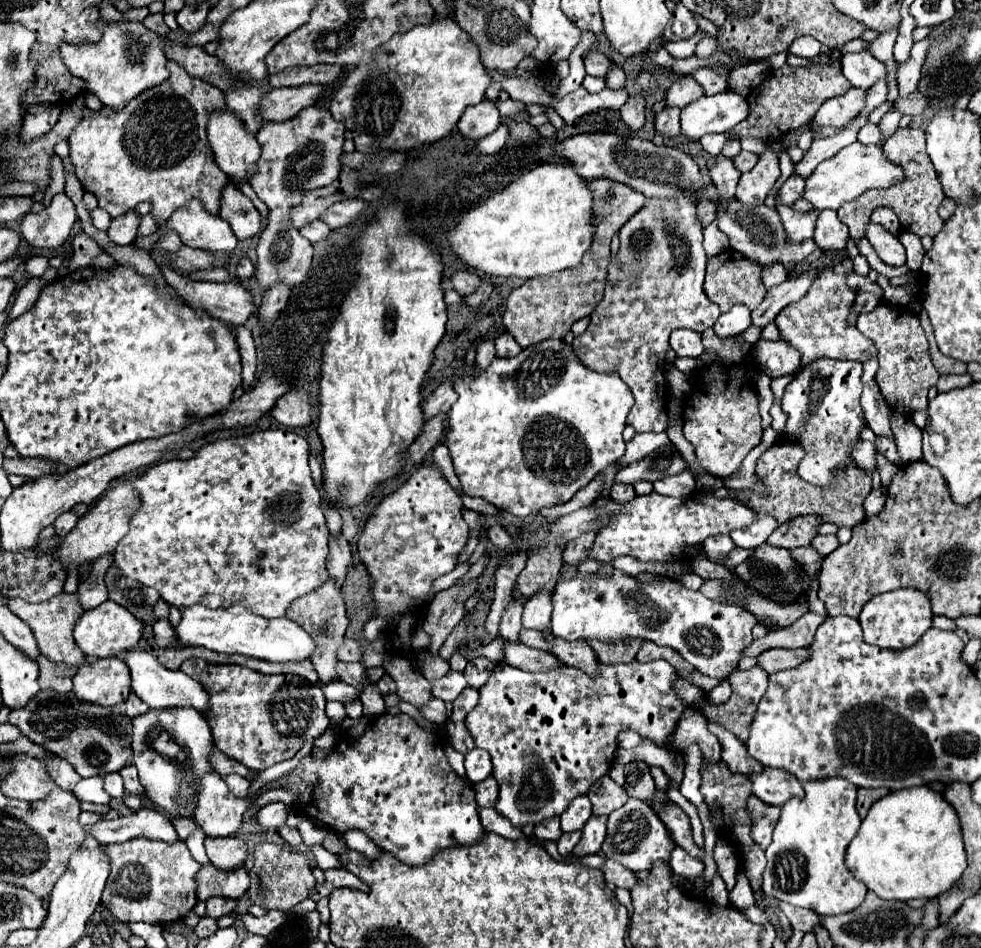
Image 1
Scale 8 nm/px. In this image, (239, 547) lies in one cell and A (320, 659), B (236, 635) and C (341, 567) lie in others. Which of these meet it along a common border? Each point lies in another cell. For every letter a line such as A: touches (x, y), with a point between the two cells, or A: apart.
A: touches (304, 594)
B: touches (231, 605)
C: touches (326, 556)

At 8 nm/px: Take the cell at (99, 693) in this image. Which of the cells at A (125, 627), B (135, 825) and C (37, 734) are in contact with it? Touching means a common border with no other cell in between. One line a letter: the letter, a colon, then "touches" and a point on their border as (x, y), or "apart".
A: touches (104, 657)
B: apart
C: touches (94, 703)

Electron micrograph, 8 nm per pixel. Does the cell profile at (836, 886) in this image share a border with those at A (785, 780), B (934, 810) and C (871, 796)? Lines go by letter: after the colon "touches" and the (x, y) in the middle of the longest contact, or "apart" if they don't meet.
A: touches (795, 795)
B: touches (844, 862)
C: touches (855, 805)

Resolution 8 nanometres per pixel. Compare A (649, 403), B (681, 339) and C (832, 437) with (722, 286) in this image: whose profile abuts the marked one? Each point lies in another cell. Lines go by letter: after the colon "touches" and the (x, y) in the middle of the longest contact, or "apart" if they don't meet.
A: touches (704, 288)
B: apart
C: apart

